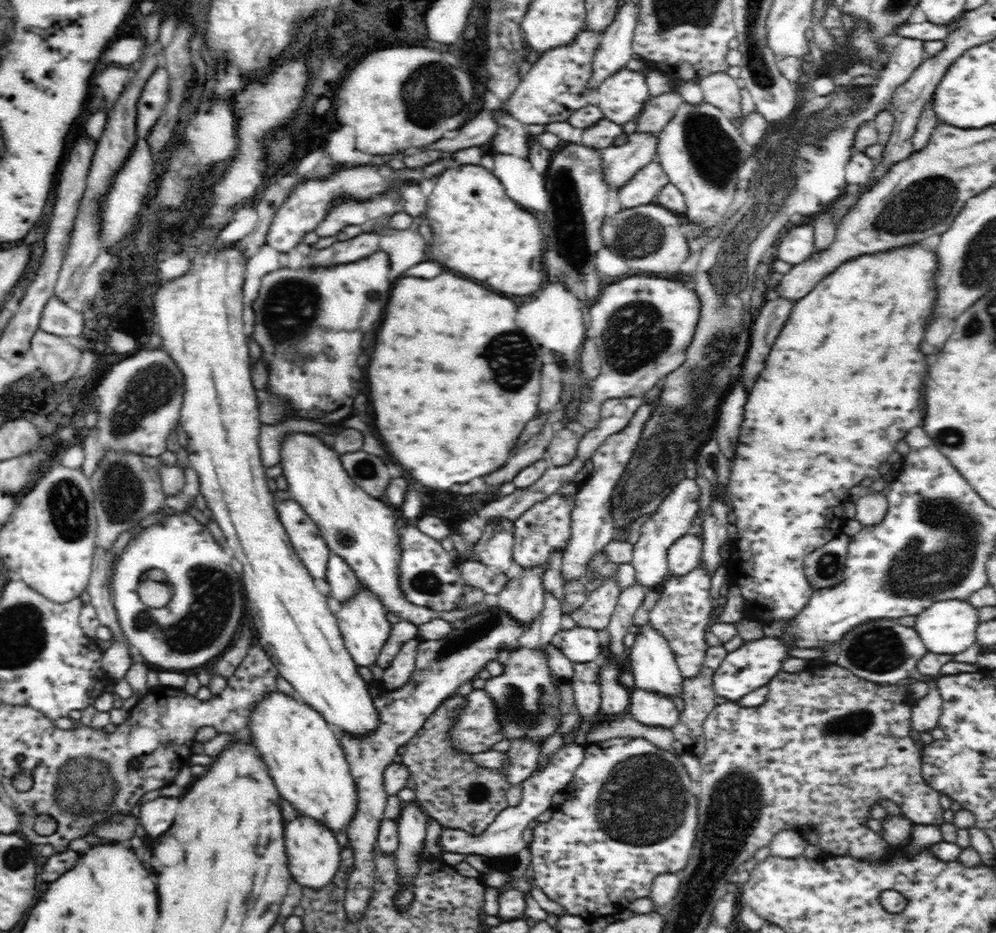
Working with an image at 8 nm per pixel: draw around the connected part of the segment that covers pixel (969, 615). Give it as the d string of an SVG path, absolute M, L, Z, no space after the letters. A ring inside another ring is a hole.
M946 600L933 602L926 610L917 614L916 624L913 626L923 640L929 652L936 654L954 655L965 650L976 643L976 630L980 624L977 615L978 608L969 602L958 600Z

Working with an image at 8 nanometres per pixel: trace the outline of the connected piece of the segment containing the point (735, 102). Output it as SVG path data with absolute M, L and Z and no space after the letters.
M718 72L702 78L699 86L703 92L703 102L714 105L729 116L740 114L740 89L736 80L727 73Z

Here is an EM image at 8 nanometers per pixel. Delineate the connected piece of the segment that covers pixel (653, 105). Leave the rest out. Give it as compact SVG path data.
M678 89L651 96L638 115L635 123L638 132L660 132L683 102Z

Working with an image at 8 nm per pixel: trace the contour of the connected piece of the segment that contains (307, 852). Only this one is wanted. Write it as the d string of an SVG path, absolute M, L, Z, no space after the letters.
M300 813L294 820L285 822L284 825L285 853L291 879L302 887L308 887L309 890L322 890L322 887L331 884L341 862L340 846L333 831L320 820Z

